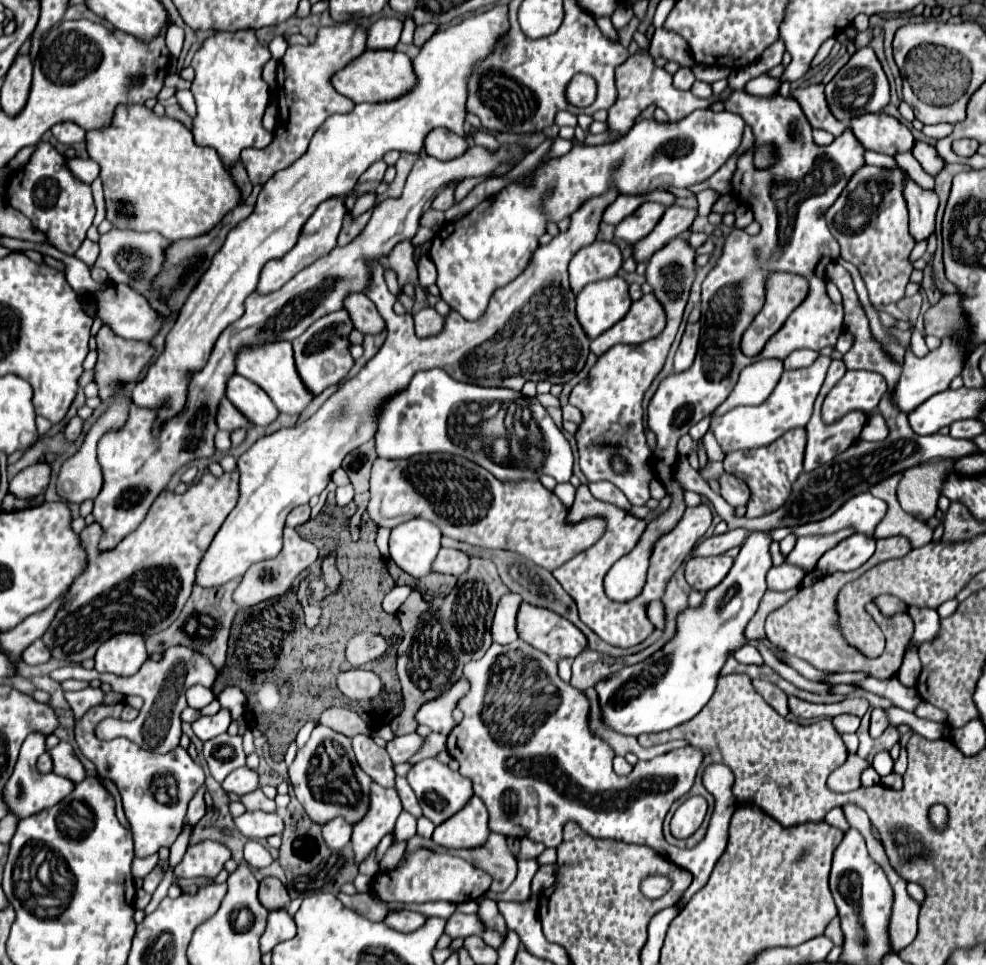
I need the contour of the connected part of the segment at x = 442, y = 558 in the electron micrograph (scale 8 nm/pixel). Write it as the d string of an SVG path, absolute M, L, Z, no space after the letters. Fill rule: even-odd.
M442 548L438 552L438 558L434 560L432 564L432 570L434 572L442 572L442 574L452 574L452 576L458 576L458 574L464 574L466 572L466 564L468 564L468 556L460 550L454 550L454 548Z

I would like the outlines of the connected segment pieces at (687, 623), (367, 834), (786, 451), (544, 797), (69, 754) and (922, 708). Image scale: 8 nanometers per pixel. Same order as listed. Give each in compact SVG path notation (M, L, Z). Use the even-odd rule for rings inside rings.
M752 532L746 538L740 554L736 556L730 574L718 584L718 588L710 590L698 608L686 606L684 610L678 612L676 634L672 640L668 640L660 650L656 650L646 660L634 666L626 666L614 672L610 678L604 678L602 682L598 682L596 690L600 696L600 708L604 714L604 722L610 728L614 728L620 734L628 734L628 736L638 736L644 732L664 732L664 730L670 730L678 724L692 720L708 704L708 700L714 694L716 680L720 676L724 662L728 660L730 654L734 654L738 648L748 644L744 636L744 628L750 622L750 616L756 614L758 602L766 592L764 576L768 568L772 566L770 550L768 550L770 542L772 540L768 538L768 532Z
M370 784L370 806L362 820L354 824L352 846L356 854L356 864L360 864L370 850L378 846L384 834L394 830L394 822L402 812L400 798L394 788L382 788L378 784Z
M788 430L782 438L774 440L770 446L744 450L744 452L730 452L724 458L724 470L728 474L738 476L750 486L750 502L746 510L746 518L756 518L774 512L782 502L786 502L786 494L790 494L790 486L796 482L798 474L802 472L802 458L806 446L806 430Z
M516 640L510 646L492 644L488 652L480 660L472 660L464 666L464 676L470 678L470 694L462 698L458 708L464 712L464 720L450 732L448 736L448 752L452 758L460 762L460 774L472 780L474 794L482 798L490 812L488 828L490 832L504 834L506 838L530 838L532 842L542 842L546 848L556 848L562 842L562 826L568 820L574 820L594 838L612 838L628 844L646 844L656 852L670 858L670 862L686 868L694 874L692 886L678 900L678 910L684 910L690 898L706 886L714 864L722 856L728 842L728 824L736 810L736 800L732 794L734 774L724 764L708 764L702 774L704 788L716 798L716 808L710 818L710 826L702 842L694 848L678 848L670 846L662 838L662 822L668 814L674 800L684 796L696 778L696 772L702 764L702 752L692 746L684 746L662 754L648 762L638 762L628 776L618 776L612 770L614 750L590 732L588 714L590 702L586 694L566 682L562 682L556 674L556 662L526 646L526 642ZM638 790L646 790L638 800ZM514 826L520 826L524 832L514 832Z
M60 742L56 748L50 750L50 756L54 760L54 774L64 776L64 778L72 780L74 784L80 784L86 778L86 770L80 764L80 760L76 758L70 744Z
M924 700L916 706L914 714L916 714L916 716L920 716L920 718L934 720L934 722L946 722L946 714L942 714L942 710L938 710L934 705Z

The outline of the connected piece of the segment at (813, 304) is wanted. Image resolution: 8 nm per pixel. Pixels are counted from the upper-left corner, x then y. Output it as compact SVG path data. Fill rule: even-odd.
M776 40L770 48L764 50L764 54L758 58L758 62L752 62L750 66L746 66L742 70L732 70L730 76L728 76L728 84L730 84L730 88L734 88L734 92L724 102L726 110L734 112L734 114L740 114L744 118L744 122L752 126L754 136L756 136L754 148L758 148L762 144L772 144L776 148L780 160L770 170L756 170L754 164L752 164L754 148L750 152L746 152L746 156L742 156L738 160L738 170L736 170L734 180L732 180L732 194L736 194L736 198L740 198L740 202L750 204L750 208L754 212L754 218L762 224L762 230L756 236L750 236L744 230L732 230L726 236L726 242L722 246L722 256L718 258L716 266L708 272L706 280L702 282L702 318L700 318L702 334L700 334L700 346L698 346L696 360L694 360L694 364L686 372L670 374L668 378L664 378L660 382L654 398L650 400L650 406L648 406L648 426L652 428L652 432L658 438L658 444L656 444L656 448L652 452L652 466L654 466L656 478L662 482L662 486L666 488L666 494L672 498L672 504L670 504L670 508L664 514L660 514L654 522L648 524L646 532L642 534L642 538L638 540L634 550L628 552L626 556L622 556L610 568L610 572L606 574L606 580L604 580L606 594L608 594L608 598L614 598L618 602L630 600L630 598L640 594L640 590L642 590L642 586L646 582L646 566L648 566L648 558L650 558L650 554L654 550L654 544L660 540L662 534L668 534L670 530L674 530L674 526L680 522L680 518L682 518L682 514L686 510L684 488L676 482L672 466L678 460L676 444L678 444L678 440L684 434L688 434L688 428L698 424L702 418L710 416L730 396L730 392L734 390L734 384L738 380L740 370L746 368L748 364L752 364L754 360L762 360L762 358L784 360L790 352L800 350L800 348L810 348L810 350L816 350L816 352L822 350L822 348L828 348L828 346L834 348L838 336L844 332L844 326L842 326L842 318L844 318L842 304L834 304L828 298L828 294L826 294L826 266L838 258L840 248L838 248L838 242L834 240L834 236L830 234L830 230L826 226L824 212L834 204L838 194L846 188L846 182L850 180L850 174L854 174L854 170L858 170L858 166L864 166L864 158L862 158L864 150L862 150L862 146L858 146L858 142L856 142L854 134L850 134L850 130L846 130L842 136L838 136L830 146L816 146L814 140L812 140L810 124L806 122L806 116L802 114L802 108L798 106L798 102L794 102L792 98L782 98L780 94L768 96L768 98L766 96L758 98L758 96L750 96L750 94L746 94L742 90L748 80L752 80L752 78L768 72L770 68L778 66L782 62L784 52L786 52L784 42ZM762 262L770 262L772 264L770 268L782 270L782 272L770 272L768 278L766 278L768 270L766 270L766 266ZM802 276L806 276L810 280L810 292L806 292L808 290L808 280L802 278ZM764 278L766 278L766 302L764 302L764 308L762 308L762 284L764 284ZM784 328L788 328L790 332L784 334Z

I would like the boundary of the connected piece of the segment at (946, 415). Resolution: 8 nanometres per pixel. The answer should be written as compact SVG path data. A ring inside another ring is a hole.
M964 388L960 390L944 390L934 394L934 398L926 400L918 408L908 414L910 428L920 434L936 434L940 428L950 426L956 420L964 418Z

